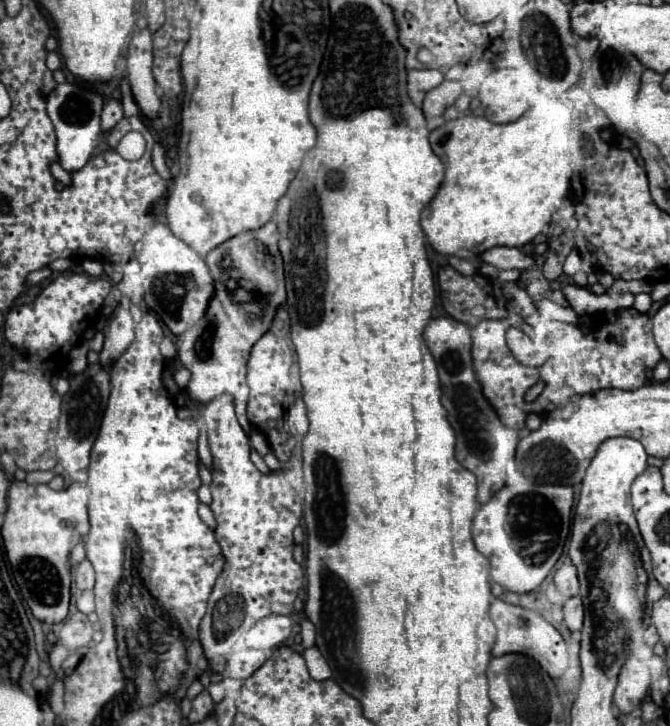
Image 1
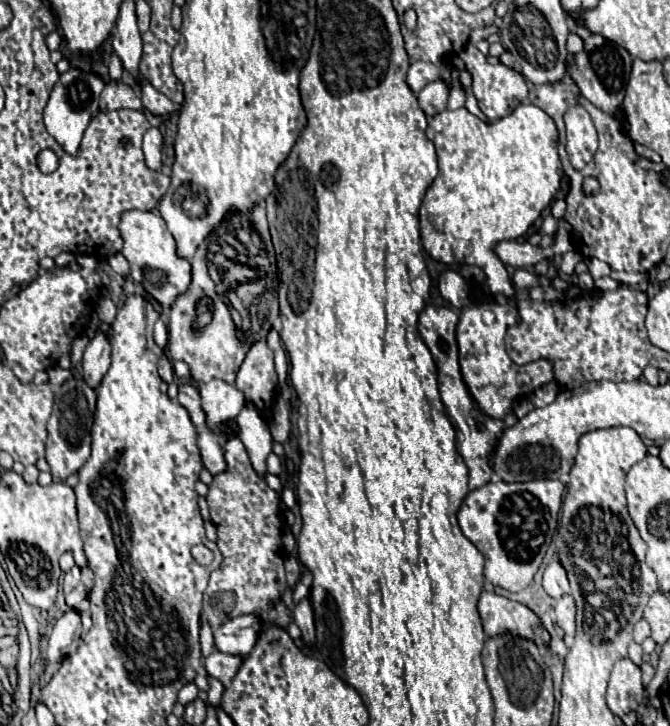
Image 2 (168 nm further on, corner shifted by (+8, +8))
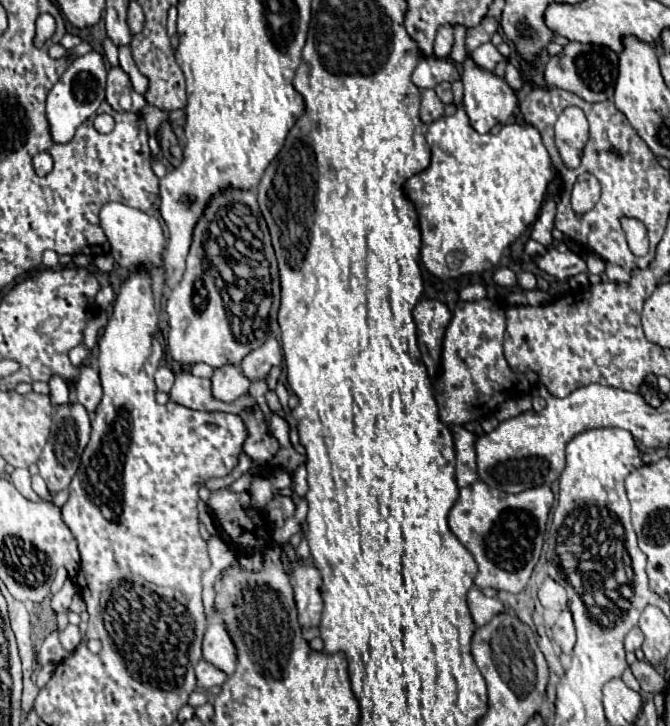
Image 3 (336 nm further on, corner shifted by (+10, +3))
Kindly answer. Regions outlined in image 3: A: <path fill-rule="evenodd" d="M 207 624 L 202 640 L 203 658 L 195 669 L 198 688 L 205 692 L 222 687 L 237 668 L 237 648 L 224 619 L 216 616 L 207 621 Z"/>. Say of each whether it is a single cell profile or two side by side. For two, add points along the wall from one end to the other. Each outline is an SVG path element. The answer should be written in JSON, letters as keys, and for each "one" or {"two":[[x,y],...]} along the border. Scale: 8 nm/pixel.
{"A":{"two":[[202,659],[204,658],[211,662],[228,675]]}}

